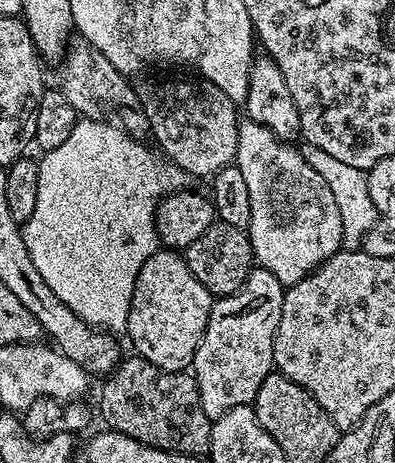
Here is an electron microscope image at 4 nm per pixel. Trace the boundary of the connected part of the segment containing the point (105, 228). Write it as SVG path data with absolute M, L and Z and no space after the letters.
M78 120L76 127L72 127L72 135L68 135L66 142L61 147L45 150L43 157L46 158L37 162L39 167L39 191L36 196L36 209L31 217L27 219L22 229L22 237L26 240L26 246L32 255L32 263L36 263L36 271L40 271L40 276L43 277L44 283L48 283L52 295L56 295L56 299L60 299L60 303L64 303L64 307L68 307L76 316L84 319L84 323L115 335L125 334L128 311L132 303L132 291L136 283L136 275L140 275L140 267L144 267L147 259L157 253L160 248L158 232L156 231L158 202L163 197L169 197L171 193L185 190L187 188L186 181L188 182L188 174L183 169L169 163L157 152L154 154L146 145L148 144L131 137L125 129L111 123L109 120Z

